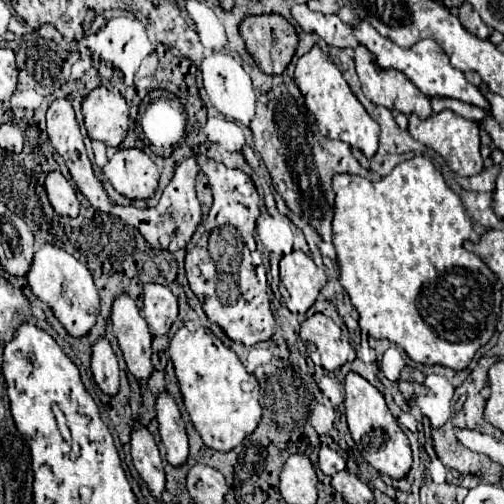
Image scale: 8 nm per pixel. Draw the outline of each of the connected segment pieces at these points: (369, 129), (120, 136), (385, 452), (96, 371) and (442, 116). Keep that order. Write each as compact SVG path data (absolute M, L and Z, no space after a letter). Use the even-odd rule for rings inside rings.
M315 45L309 53L305 53L297 61L295 83L301 89L305 97L305 105L313 113L315 123L325 137L339 139L339 141L349 143L351 147L361 149L367 159L375 155L377 143L379 143L379 123L365 111L365 107L359 103L359 99L349 89L337 65L321 51L319 45Z
M97 87L83 99L85 127L91 139L107 147L119 147L127 137L129 109L117 89Z
M355 371L345 377L345 417L357 449L371 467L375 467L383 475L389 475L391 479L403 479L409 473L411 447L407 435L401 431L397 419L387 409L381 391Z
M99 339L93 347L93 359L91 359L91 371L97 387L113 397L119 391L119 369L117 369L117 357L109 345L107 339Z
M443 109L441 113L431 113L431 117L427 119L421 119L419 115L409 115L409 133L419 143L435 149L457 175L471 177L483 171L483 159L479 153L479 127L475 121L463 119L455 115L451 109Z

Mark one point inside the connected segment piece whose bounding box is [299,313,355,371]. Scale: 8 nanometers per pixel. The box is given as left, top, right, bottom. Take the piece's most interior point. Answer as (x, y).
(325, 337)

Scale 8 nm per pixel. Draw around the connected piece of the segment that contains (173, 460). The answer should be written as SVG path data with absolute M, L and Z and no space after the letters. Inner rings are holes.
M161 393L157 397L157 421L159 421L159 435L167 451L167 461L173 467L183 465L189 457L187 433L185 433L181 413L175 401L167 393Z

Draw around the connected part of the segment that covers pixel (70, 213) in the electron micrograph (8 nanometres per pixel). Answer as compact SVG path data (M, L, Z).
M53 171L47 175L45 191L55 213L65 217L75 217L79 213L79 201L77 201L75 189L59 171Z

